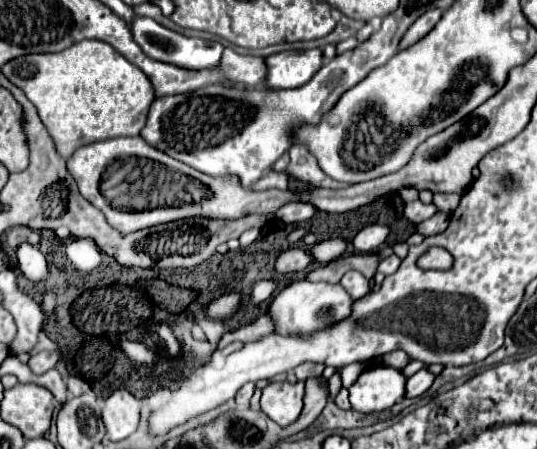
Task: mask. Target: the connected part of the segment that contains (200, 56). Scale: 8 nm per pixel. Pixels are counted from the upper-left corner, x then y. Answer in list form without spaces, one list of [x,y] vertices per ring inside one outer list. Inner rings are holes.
[[[134,16],[134,20],[128,24],[128,28],[132,30],[134,42],[152,60],[172,64],[172,66],[178,66],[184,70],[212,70],[220,64],[222,50],[224,50],[224,46],[220,42],[202,40],[202,38],[186,38],[178,32],[172,32],[172,30],[160,26],[158,22],[154,22],[152,18],[146,18],[146,16]]]

